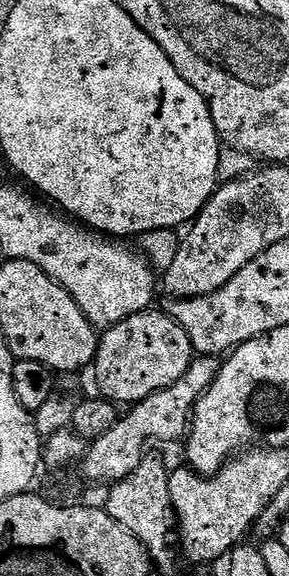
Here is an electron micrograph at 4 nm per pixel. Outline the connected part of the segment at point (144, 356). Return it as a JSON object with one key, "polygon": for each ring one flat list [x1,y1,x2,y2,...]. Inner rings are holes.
{"polygon":[[150,307,139,315,131,315,131,319,123,319,123,323,113,325,100,334,97,356,93,359,91,373,97,376,97,385,101,388,102,398,114,403,122,403,121,401,136,403,183,379,194,360,193,344,191,339,187,339,187,331,183,331,183,327,179,327,179,323,175,323,175,319,171,319,168,312,161,310,160,313,157,307]]}

